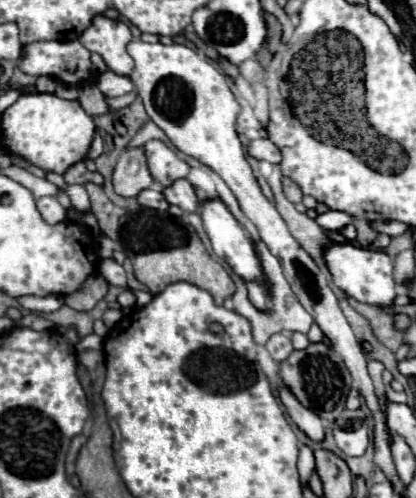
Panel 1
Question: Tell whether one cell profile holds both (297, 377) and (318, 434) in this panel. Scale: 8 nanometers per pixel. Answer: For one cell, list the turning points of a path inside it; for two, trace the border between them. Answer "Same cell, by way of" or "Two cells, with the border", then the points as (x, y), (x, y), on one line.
Two cells, with the border (282, 384), (290, 389), (304, 407), (311, 409), (327, 424)

